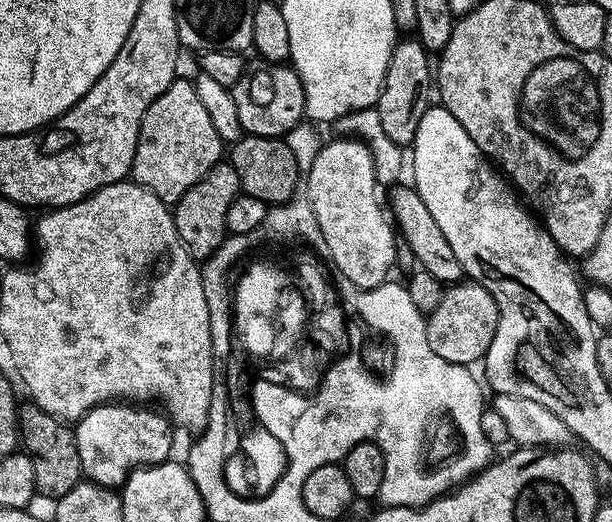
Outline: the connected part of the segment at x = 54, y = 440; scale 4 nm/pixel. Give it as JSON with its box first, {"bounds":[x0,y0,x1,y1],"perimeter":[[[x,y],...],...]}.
{"bounds":[18,400,83,500],"perimeter":[[[26,400],[18,408],[18,433],[24,443],[25,453],[32,460],[32,468],[36,468],[36,491],[41,497],[43,494],[49,500],[56,500],[83,481],[74,431],[63,419],[44,412],[44,408],[40,408],[32,400]]]}

